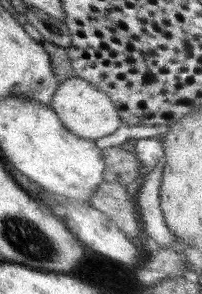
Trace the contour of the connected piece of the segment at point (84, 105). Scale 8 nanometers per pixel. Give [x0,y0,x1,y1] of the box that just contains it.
[50,75,122,140]

